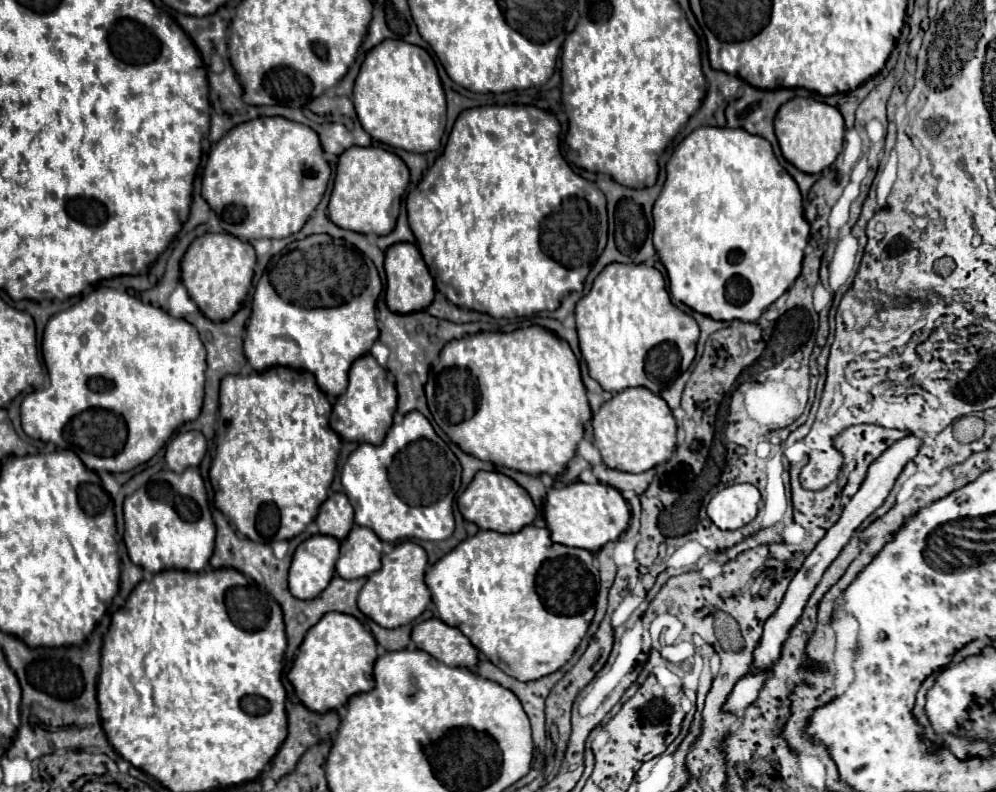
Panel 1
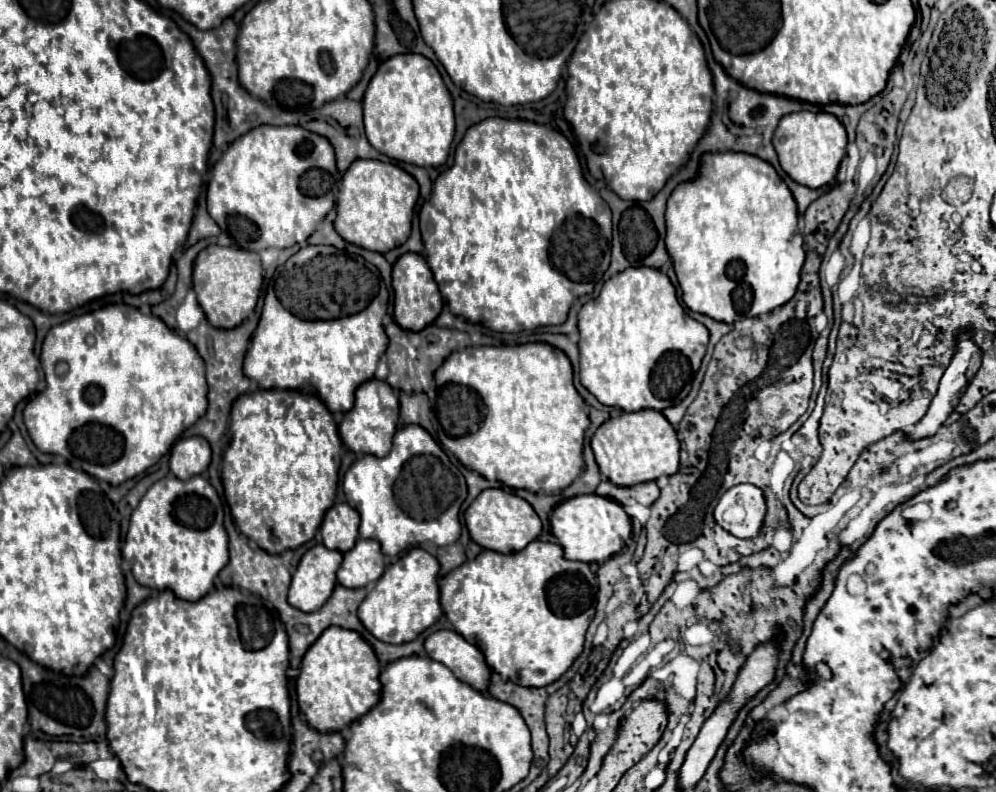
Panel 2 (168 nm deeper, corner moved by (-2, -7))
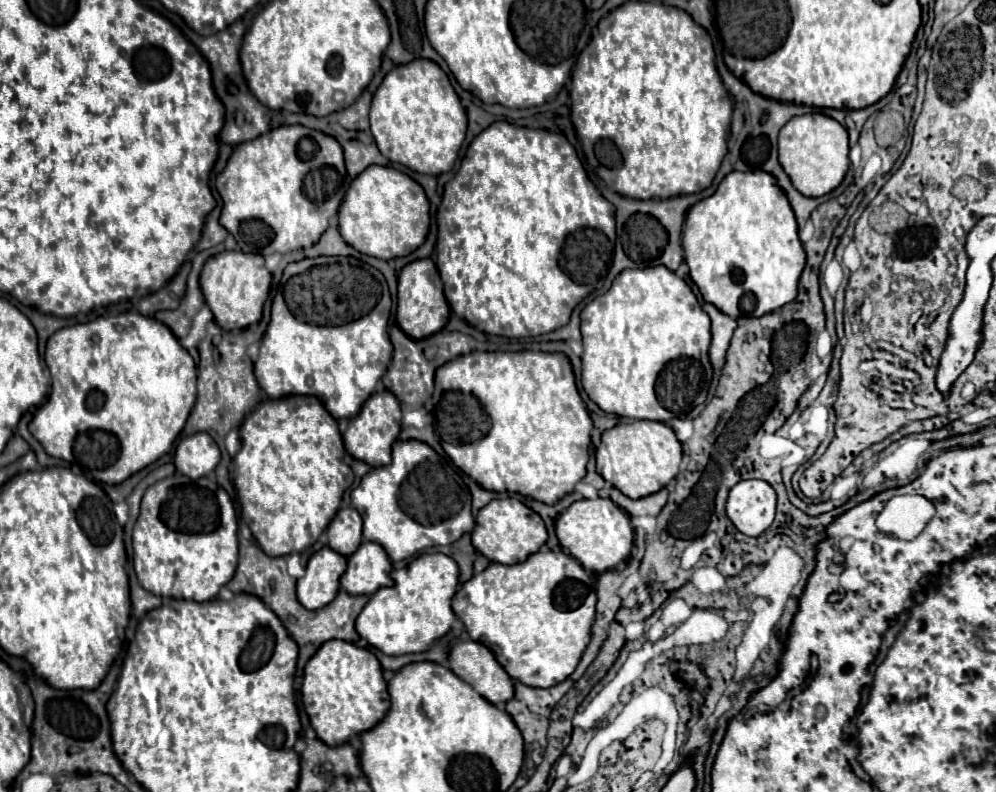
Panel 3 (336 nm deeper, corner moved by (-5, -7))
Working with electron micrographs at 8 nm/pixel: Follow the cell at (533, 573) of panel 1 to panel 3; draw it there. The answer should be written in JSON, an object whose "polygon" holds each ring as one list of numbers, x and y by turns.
{"polygon":[[539,550,525,562,511,566,491,562,483,572,467,580,451,598,453,612,465,624,471,640,489,646,495,660,513,680,535,688,551,688,575,672,591,638,595,604,595,578,573,556,553,550]]}

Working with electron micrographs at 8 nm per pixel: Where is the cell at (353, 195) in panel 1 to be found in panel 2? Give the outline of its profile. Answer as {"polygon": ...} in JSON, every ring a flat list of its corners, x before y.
{"polygon":[[356,160,340,184,334,228,346,242,386,254,408,240,418,196,418,182,400,166,380,160]]}

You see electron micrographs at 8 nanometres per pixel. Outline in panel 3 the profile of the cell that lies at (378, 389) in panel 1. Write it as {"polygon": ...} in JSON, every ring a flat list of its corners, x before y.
{"polygon":[[375,392,367,398,367,402,363,404,361,412,357,416,351,418,347,432,343,434,343,442,347,452,357,458,357,460,365,460,371,466,387,466,391,462,391,444,397,440,399,436,399,422,395,418,401,418,401,404,399,400,389,392]]}

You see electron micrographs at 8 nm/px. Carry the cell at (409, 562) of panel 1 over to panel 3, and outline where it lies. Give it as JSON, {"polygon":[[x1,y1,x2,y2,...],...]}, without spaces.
{"polygon":[[421,554,405,568,393,570,393,586,379,588,357,616,355,628,361,638,389,656,411,654,427,650,433,640,447,634,455,614,451,610,451,598,457,590,459,568,453,558,445,554]]}

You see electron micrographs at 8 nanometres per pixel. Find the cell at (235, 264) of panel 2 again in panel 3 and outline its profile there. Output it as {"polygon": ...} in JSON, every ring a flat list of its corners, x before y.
{"polygon":[[231,250,215,254,205,262,199,284,205,296,205,304,209,304,215,316,215,322,223,330,241,330,261,320,263,304,269,296,271,274,265,268,265,260,261,254,245,254]]}

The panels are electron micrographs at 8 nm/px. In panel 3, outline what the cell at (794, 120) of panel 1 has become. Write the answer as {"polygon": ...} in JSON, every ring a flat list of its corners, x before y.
{"polygon":[[825,114,791,118,779,132,779,162,793,186,805,196,823,196,835,190,849,168,849,138,845,126]]}

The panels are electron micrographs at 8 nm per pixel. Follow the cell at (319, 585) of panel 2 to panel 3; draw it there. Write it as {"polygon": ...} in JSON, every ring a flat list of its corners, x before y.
{"polygon":[[329,546,315,552,305,568,305,576,297,580,297,600,307,610,327,606,339,590,339,578,345,572,347,558,329,550]]}

